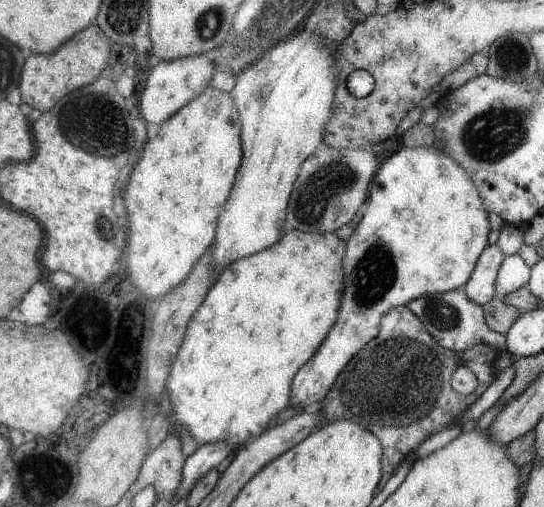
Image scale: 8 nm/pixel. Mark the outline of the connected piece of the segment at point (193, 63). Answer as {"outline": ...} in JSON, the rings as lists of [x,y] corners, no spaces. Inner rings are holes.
{"outline":[[[204,54],[159,62],[152,68],[152,72],[147,78],[146,88],[139,99],[138,108],[149,123],[162,125],[182,107],[202,94],[209,87],[209,81],[213,79],[215,72],[214,60]]]}

